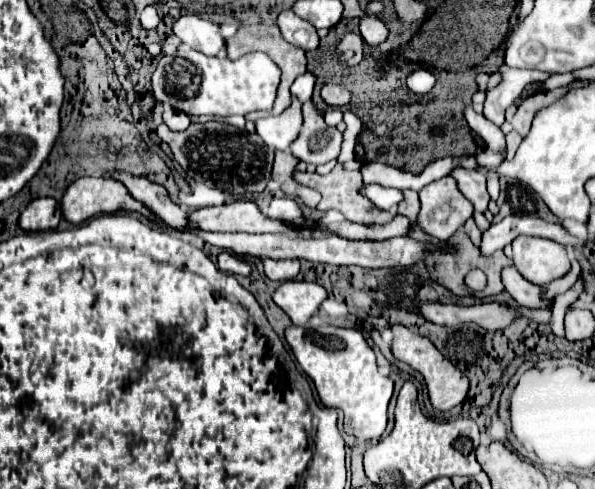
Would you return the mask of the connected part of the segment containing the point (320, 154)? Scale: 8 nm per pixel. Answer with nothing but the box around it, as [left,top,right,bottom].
[291,102,343,164]

